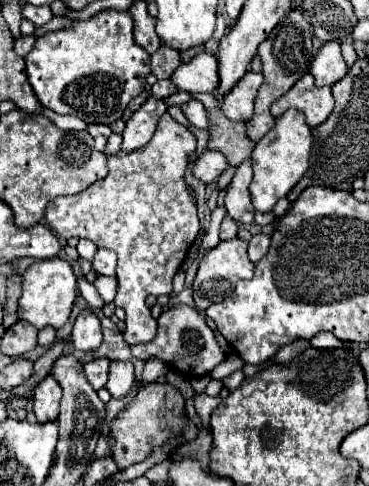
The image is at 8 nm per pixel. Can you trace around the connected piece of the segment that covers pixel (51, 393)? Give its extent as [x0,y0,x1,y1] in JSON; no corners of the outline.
[33,376,61,422]

